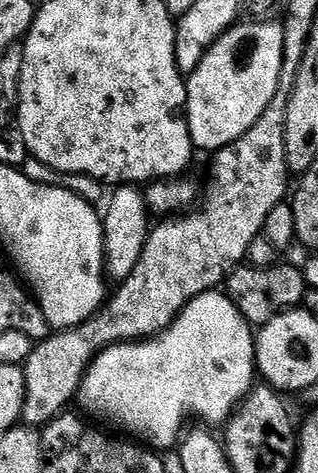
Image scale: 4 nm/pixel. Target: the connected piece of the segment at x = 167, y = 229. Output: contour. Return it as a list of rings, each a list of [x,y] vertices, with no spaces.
[[[280,88],[269,108],[265,108],[257,124],[253,124],[253,128],[249,128],[245,136],[233,140],[233,144],[225,148],[214,151],[215,163],[211,166],[211,179],[208,180],[207,186],[205,182],[205,193],[201,198],[203,210],[183,212],[160,221],[163,223],[160,226],[158,223],[147,236],[141,260],[137,260],[137,268],[133,268],[133,272],[124,282],[118,283],[116,290],[119,291],[116,294],[114,291],[106,299],[103,309],[73,330],[52,333],[32,349],[29,360],[22,365],[27,393],[23,401],[22,421],[26,425],[42,428],[51,419],[64,413],[70,407],[67,405],[78,395],[79,386],[83,383],[92,358],[97,357],[101,350],[106,350],[108,346],[117,346],[120,342],[154,338],[156,334],[168,330],[174,324],[177,315],[198,294],[206,294],[222,287],[227,275],[246,259],[249,244],[253,244],[253,240],[262,235],[265,216],[269,216],[269,212],[277,208],[277,204],[284,201],[289,194],[289,171],[285,160],[287,95],[288,91]]]

